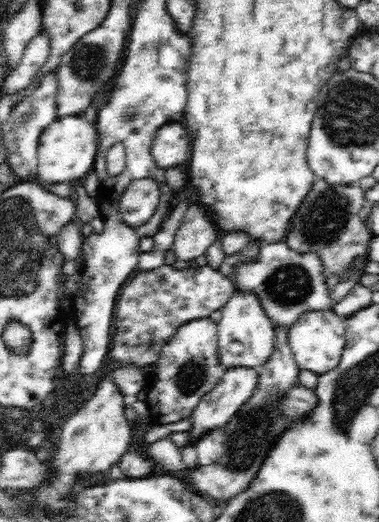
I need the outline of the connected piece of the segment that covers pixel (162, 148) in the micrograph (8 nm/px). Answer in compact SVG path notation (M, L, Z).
M182 123L165 124L156 131L151 155L160 168L170 169L189 160L190 138Z

